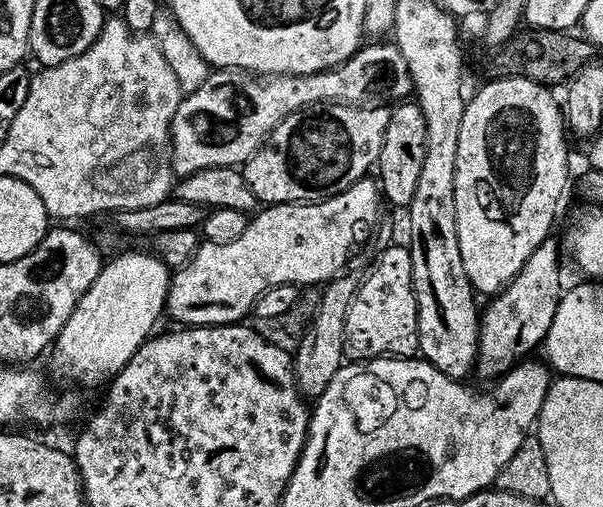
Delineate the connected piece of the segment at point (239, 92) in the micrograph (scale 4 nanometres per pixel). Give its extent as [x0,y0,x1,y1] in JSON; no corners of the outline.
[169,42,413,177]

